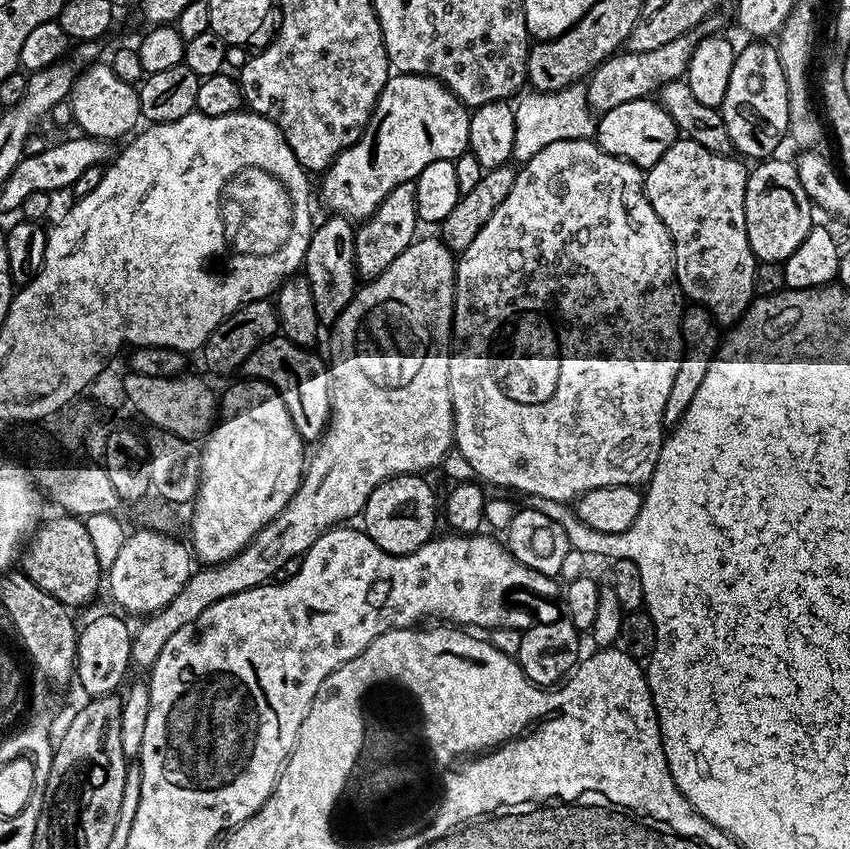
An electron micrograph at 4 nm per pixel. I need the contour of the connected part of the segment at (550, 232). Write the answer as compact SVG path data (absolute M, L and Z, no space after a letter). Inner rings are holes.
M595 139L556 141L551 142L545 149L539 150L538 154L534 154L529 161L522 164L522 167L516 173L514 186L510 186L510 194L506 194L506 198L502 201L502 206L498 206L498 210L494 210L494 214L490 214L490 222L486 222L486 226L482 226L482 230L478 230L478 235L475 236L474 242L470 242L470 246L466 246L466 250L459 253L456 261L456 304L452 307L452 338L454 347L450 352L450 398L452 399L452 413L454 414L454 426L456 427L454 433L455 451L457 453L460 451L461 458L481 476L476 475L485 485L497 484L500 488L513 488L516 492L524 492L523 495L525 497L542 495L544 498L572 502L583 496L585 492L601 488L602 486L630 486L635 488L647 485L656 469L660 448L664 445L666 435L664 411L666 410L666 402L670 398L670 386L674 386L674 378L678 374L678 366L682 355L682 303L680 304L680 300L682 301L682 293L680 284L676 281L676 259L672 257L672 239L662 222L662 218L658 218L658 214L654 214L654 206L650 206L650 202L646 198L644 193L644 172L637 168L636 165L631 164L629 160L623 160L614 154L606 154L606 150L602 150ZM526 316L540 316L550 326L552 336L554 336L554 356L556 356L556 362L558 362L558 376L556 376L556 398L554 398L554 402L548 402L542 410L532 412L532 416L528 416L530 418L530 426L520 426L522 410L520 408L508 408L508 398L502 394L502 390L496 390L496 386L492 382L492 378L494 378L492 372L498 372L498 370L490 370L488 368L486 346L488 346L488 338L492 334L492 328L504 328L512 320L524 320Z

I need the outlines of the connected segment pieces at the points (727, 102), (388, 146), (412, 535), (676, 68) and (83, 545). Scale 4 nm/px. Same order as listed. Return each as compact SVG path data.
M748 43L752 44L737 51L734 70L730 70L730 86L726 86L726 98L719 109L735 151L744 158L768 158L788 136L786 74L782 74L782 62L771 43Z
M389 75L358 142L337 154L323 173L320 196L327 211L363 222L394 186L415 180L430 162L455 161L468 151L469 115L466 105L433 76Z
M420 474L391 476L377 486L374 494L370 494L362 513L362 528L382 550L395 556L405 556L433 539L437 531L438 500L436 504L436 492L424 480L427 479Z
M689 34L674 38L674 42L666 42L666 46L658 46L658 50L630 52L621 50L616 55L603 60L587 77L588 102L593 113L603 114L614 110L622 102L634 102L659 93L666 82L681 79L688 71L688 60L696 49L697 37Z
M67 514L43 521L29 537L20 558L21 571L36 586L69 608L88 603L96 594L104 572L98 564L95 547L84 520Z

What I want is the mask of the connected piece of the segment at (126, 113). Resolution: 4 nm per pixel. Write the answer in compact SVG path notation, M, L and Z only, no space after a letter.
M93 62L87 65L76 77L76 84L72 88L70 97L73 118L75 127L83 135L113 142L112 140L118 139L119 136L127 137L137 127L135 124L141 123L140 93L133 85L122 82L122 78L117 76L110 78L109 65L100 63Z

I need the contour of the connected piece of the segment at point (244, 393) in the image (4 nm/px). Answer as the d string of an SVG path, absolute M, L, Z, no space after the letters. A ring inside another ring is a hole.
M240 378L237 384L232 384L224 392L224 397L221 395L218 400L218 419L208 429L203 437L202 447L199 449L200 454L200 485L196 491L196 498L190 505L192 511L192 521L188 524L188 532L192 535L190 541L191 555L195 557L201 565L221 564L230 558L234 558L242 551L251 540L262 531L270 522L274 522L278 518L278 514L282 514L282 510L290 502L290 498L294 498L294 494L298 490L301 480L304 479L304 469L306 467L306 452L304 456L304 441L298 434L298 430L294 426L294 422L290 418L290 410L286 410L286 402L282 402L282 398L278 394L278 390L274 390L272 384L267 384L264 380L250 380Z

